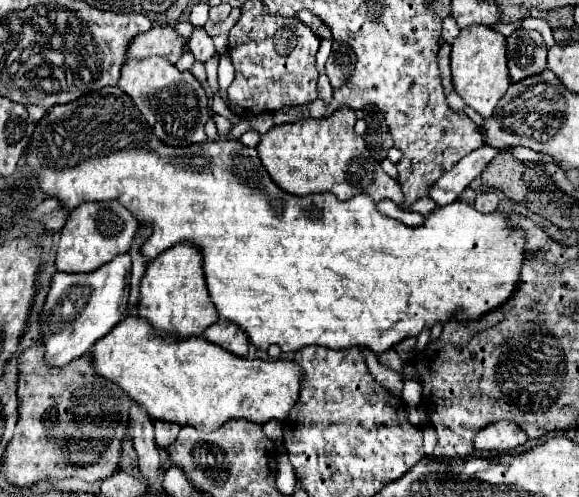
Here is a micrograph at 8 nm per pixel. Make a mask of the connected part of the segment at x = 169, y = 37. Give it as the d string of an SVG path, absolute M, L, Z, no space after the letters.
M154 25L144 35L136 35L126 51L126 61L130 59L146 59L152 55L164 57L170 63L176 63L182 55L182 45L186 43L184 37L180 37L174 27L170 25Z

